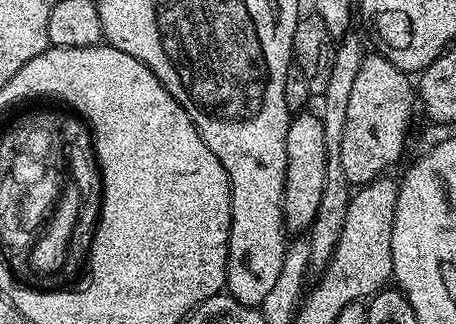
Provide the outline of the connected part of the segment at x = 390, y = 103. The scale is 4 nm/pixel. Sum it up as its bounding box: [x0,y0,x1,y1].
[342,52,414,188]

